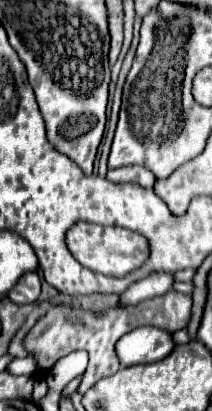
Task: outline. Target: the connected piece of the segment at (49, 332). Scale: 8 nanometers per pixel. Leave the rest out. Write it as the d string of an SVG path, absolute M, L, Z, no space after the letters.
M175 290L167 292L165 296L153 298L153 300L143 300L137 306L121 308L121 304L115 304L115 306L111 306L99 314L89 312L89 310L81 310L81 308L69 308L63 304L55 304L27 332L23 346L29 352L29 356L35 358L39 378L47 376L59 358L63 358L75 350L89 352L89 364L87 364L85 376L77 388L79 394L85 394L97 380L111 376L121 368L117 354L115 354L115 342L123 334L131 332L133 328L141 328L141 326L159 326L159 328L167 328L171 332L187 328L189 318L191 318L191 306L193 306L191 294L181 294Z

